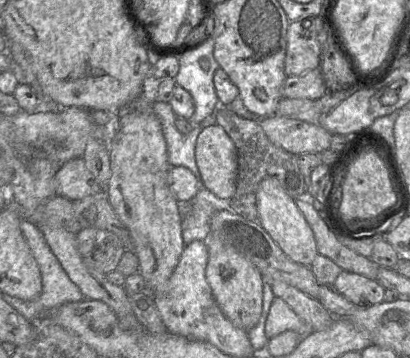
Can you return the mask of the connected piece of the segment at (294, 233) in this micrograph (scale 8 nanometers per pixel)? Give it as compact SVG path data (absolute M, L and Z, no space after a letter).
M266 177L257 189L258 221L294 262L310 267L318 255L314 233L293 199L275 177Z

